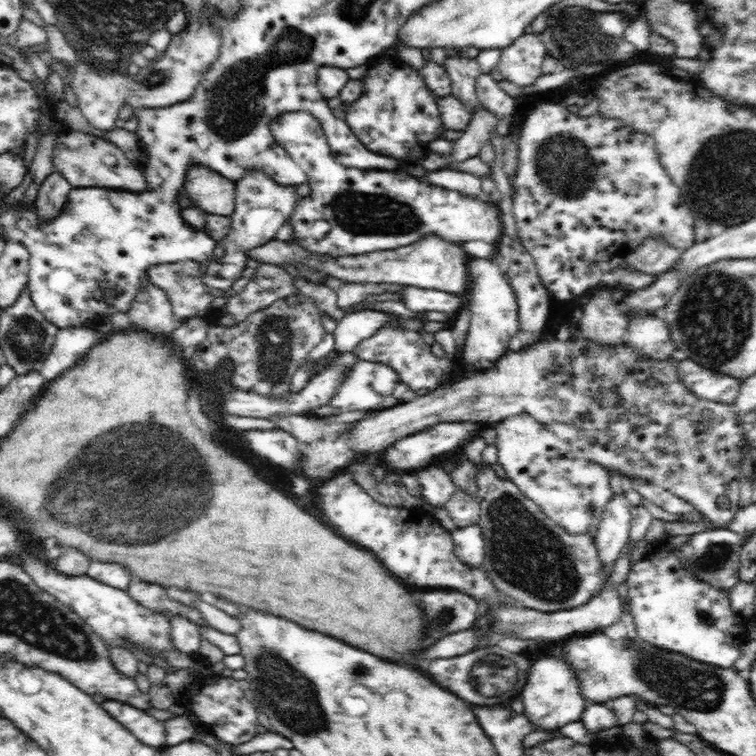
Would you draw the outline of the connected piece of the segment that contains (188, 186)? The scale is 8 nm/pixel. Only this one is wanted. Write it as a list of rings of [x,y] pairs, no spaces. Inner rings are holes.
[[[192,166],[186,172],[184,194],[206,214],[231,217],[235,208],[235,184],[206,166]]]

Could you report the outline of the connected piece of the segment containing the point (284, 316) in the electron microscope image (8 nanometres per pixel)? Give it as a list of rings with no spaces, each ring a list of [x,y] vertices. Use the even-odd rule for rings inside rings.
[[[301,294],[291,295],[253,312],[238,324],[209,326],[206,338],[192,351],[184,352],[183,358],[189,369],[207,376],[215,373],[223,365],[222,362],[232,362],[234,370],[226,382],[229,388],[284,398],[292,393],[292,375],[307,358],[308,353],[324,338],[322,314],[312,298]]]

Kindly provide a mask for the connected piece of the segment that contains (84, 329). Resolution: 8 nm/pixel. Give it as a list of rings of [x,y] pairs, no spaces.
[[[88,326],[59,328],[50,352],[45,356],[41,370],[43,376],[51,381],[79,360],[98,342],[108,336]]]

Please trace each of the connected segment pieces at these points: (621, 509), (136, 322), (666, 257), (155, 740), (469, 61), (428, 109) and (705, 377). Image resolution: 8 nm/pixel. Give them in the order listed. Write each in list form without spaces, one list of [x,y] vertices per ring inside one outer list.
[[[613,495],[606,504],[602,520],[596,528],[594,542],[598,549],[598,556],[602,563],[602,572],[607,578],[616,564],[628,538],[630,536],[633,506],[624,495]]]
[[[150,281],[135,294],[127,310],[133,328],[168,338],[183,320],[172,310],[166,292]]]
[[[646,237],[642,244],[626,253],[624,264],[628,269],[636,269],[648,275],[659,275],[676,264],[684,250],[670,245],[660,237]]]
[[[104,700],[101,708],[110,713],[111,717],[124,725],[142,743],[156,748],[165,746],[163,722],[147,711],[129,706],[119,700]]]
[[[448,52],[444,64],[452,83],[452,95],[458,97],[474,114],[481,108],[475,91],[476,77],[482,74],[477,60],[462,52]]]
[[[386,52],[373,56],[366,65],[367,71],[362,77],[363,93],[360,98],[349,103],[350,108],[345,110],[345,121],[366,148],[374,152],[382,150],[386,156],[398,160],[412,160],[412,163],[416,164],[431,152],[429,145],[432,141],[438,139],[440,134],[447,130],[440,117],[440,109],[436,101],[439,96],[428,88],[424,77],[416,69],[412,69],[400,59],[388,57]]]
[[[680,357],[677,362],[680,371],[680,381],[696,395],[709,401],[724,402],[732,405],[738,393],[742,380],[714,372],[692,359]]]

